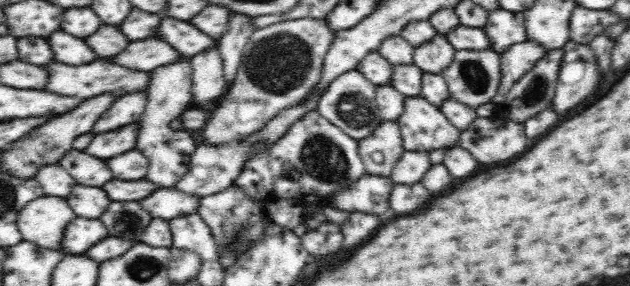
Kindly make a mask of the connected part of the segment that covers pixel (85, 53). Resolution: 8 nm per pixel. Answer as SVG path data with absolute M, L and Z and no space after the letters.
M62 28L48 35L47 41L54 52L54 61L61 64L82 66L98 60L98 55L84 39L72 36Z

